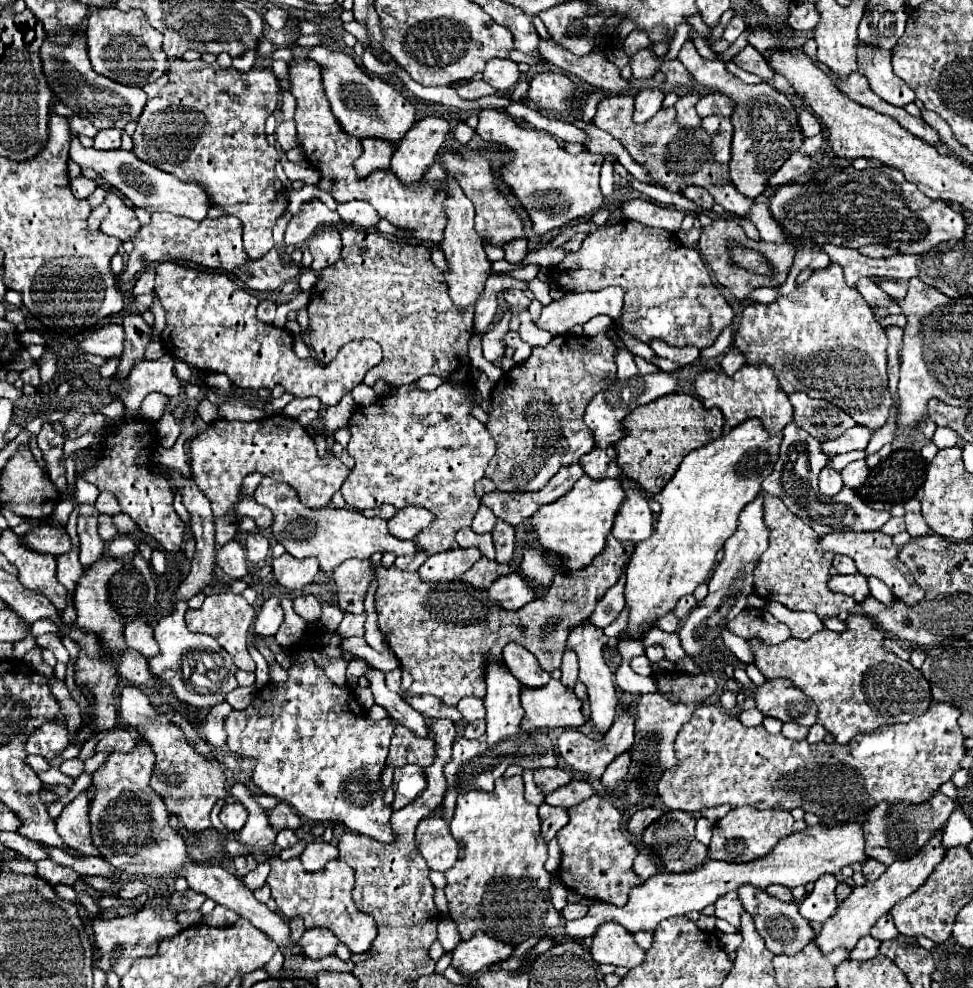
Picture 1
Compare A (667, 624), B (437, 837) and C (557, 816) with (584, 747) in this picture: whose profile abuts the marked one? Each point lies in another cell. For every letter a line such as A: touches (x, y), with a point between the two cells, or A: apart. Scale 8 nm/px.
A: apart
B: apart
C: apart

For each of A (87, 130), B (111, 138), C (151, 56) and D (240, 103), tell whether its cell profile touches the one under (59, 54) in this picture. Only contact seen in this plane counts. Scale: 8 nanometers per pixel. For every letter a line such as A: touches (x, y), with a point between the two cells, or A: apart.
A: touches (89, 120)
B: touches (111, 127)
C: touches (102, 74)
D: touches (143, 109)

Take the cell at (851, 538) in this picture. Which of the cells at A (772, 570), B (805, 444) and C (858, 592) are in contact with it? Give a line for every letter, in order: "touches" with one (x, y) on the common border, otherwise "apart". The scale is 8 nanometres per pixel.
A: touches (823, 550)
B: touches (850, 530)
C: touches (862, 574)

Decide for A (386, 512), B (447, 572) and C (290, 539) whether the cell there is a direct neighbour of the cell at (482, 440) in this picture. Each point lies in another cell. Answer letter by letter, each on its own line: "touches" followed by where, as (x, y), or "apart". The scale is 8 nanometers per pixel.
A: touches (380, 505)
B: touches (431, 556)
C: touches (415, 550)

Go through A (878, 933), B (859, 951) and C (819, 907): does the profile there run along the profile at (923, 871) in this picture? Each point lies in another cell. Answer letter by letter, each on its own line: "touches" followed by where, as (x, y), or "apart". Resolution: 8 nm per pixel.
A: touches (876, 920)
B: touches (858, 940)
C: touches (834, 914)

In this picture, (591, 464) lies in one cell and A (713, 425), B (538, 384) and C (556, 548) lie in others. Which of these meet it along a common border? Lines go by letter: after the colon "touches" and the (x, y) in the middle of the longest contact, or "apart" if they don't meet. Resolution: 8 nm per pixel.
A: touches (617, 461)
B: touches (586, 453)
C: touches (600, 478)

